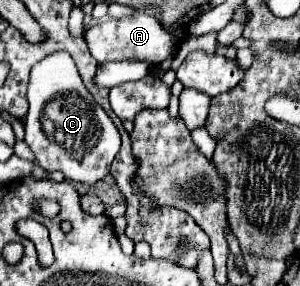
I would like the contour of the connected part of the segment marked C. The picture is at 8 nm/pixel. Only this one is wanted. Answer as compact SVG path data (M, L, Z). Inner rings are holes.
M52 52L32 68L28 102L30 112L24 118L24 140L44 170L60 170L68 180L86 184L94 184L108 174L120 148L120 134L82 84L68 52Z

